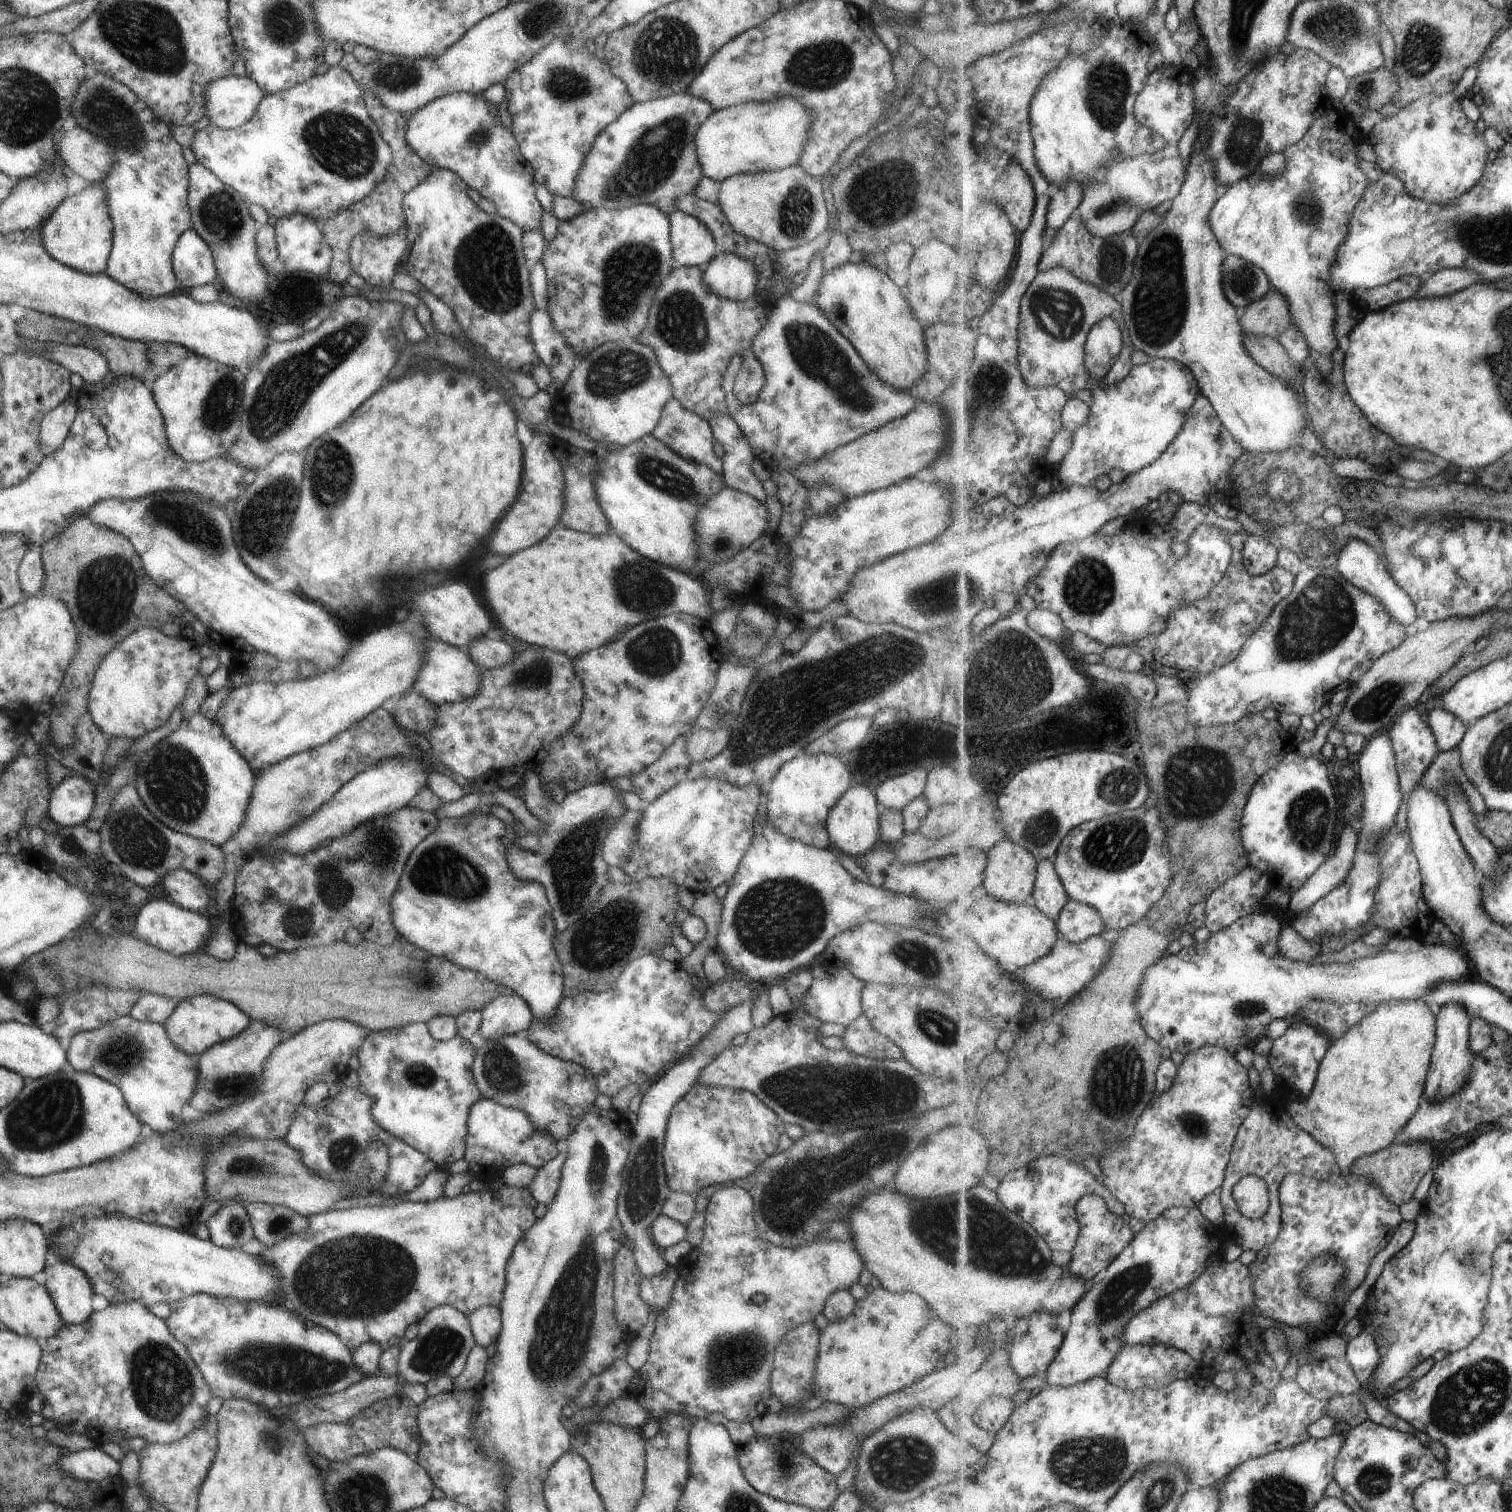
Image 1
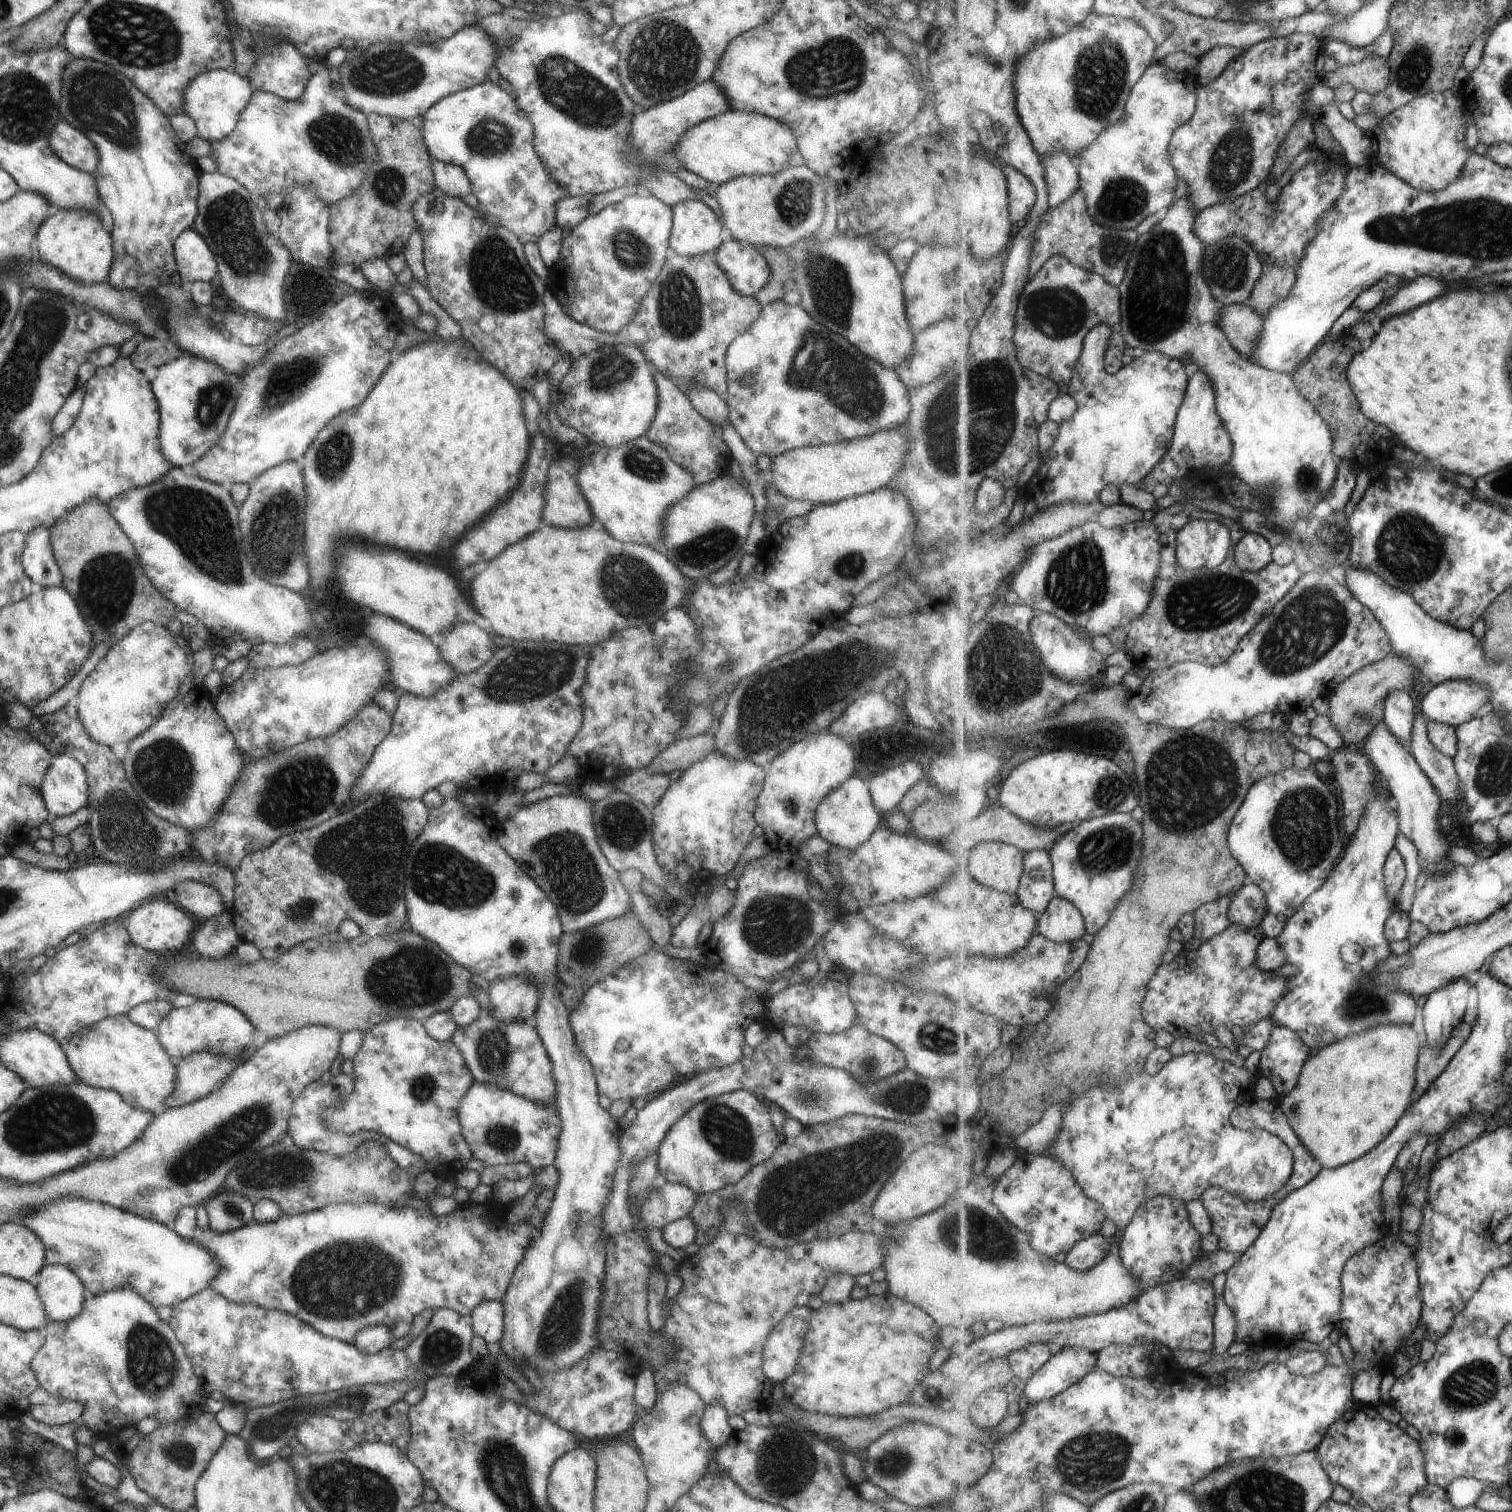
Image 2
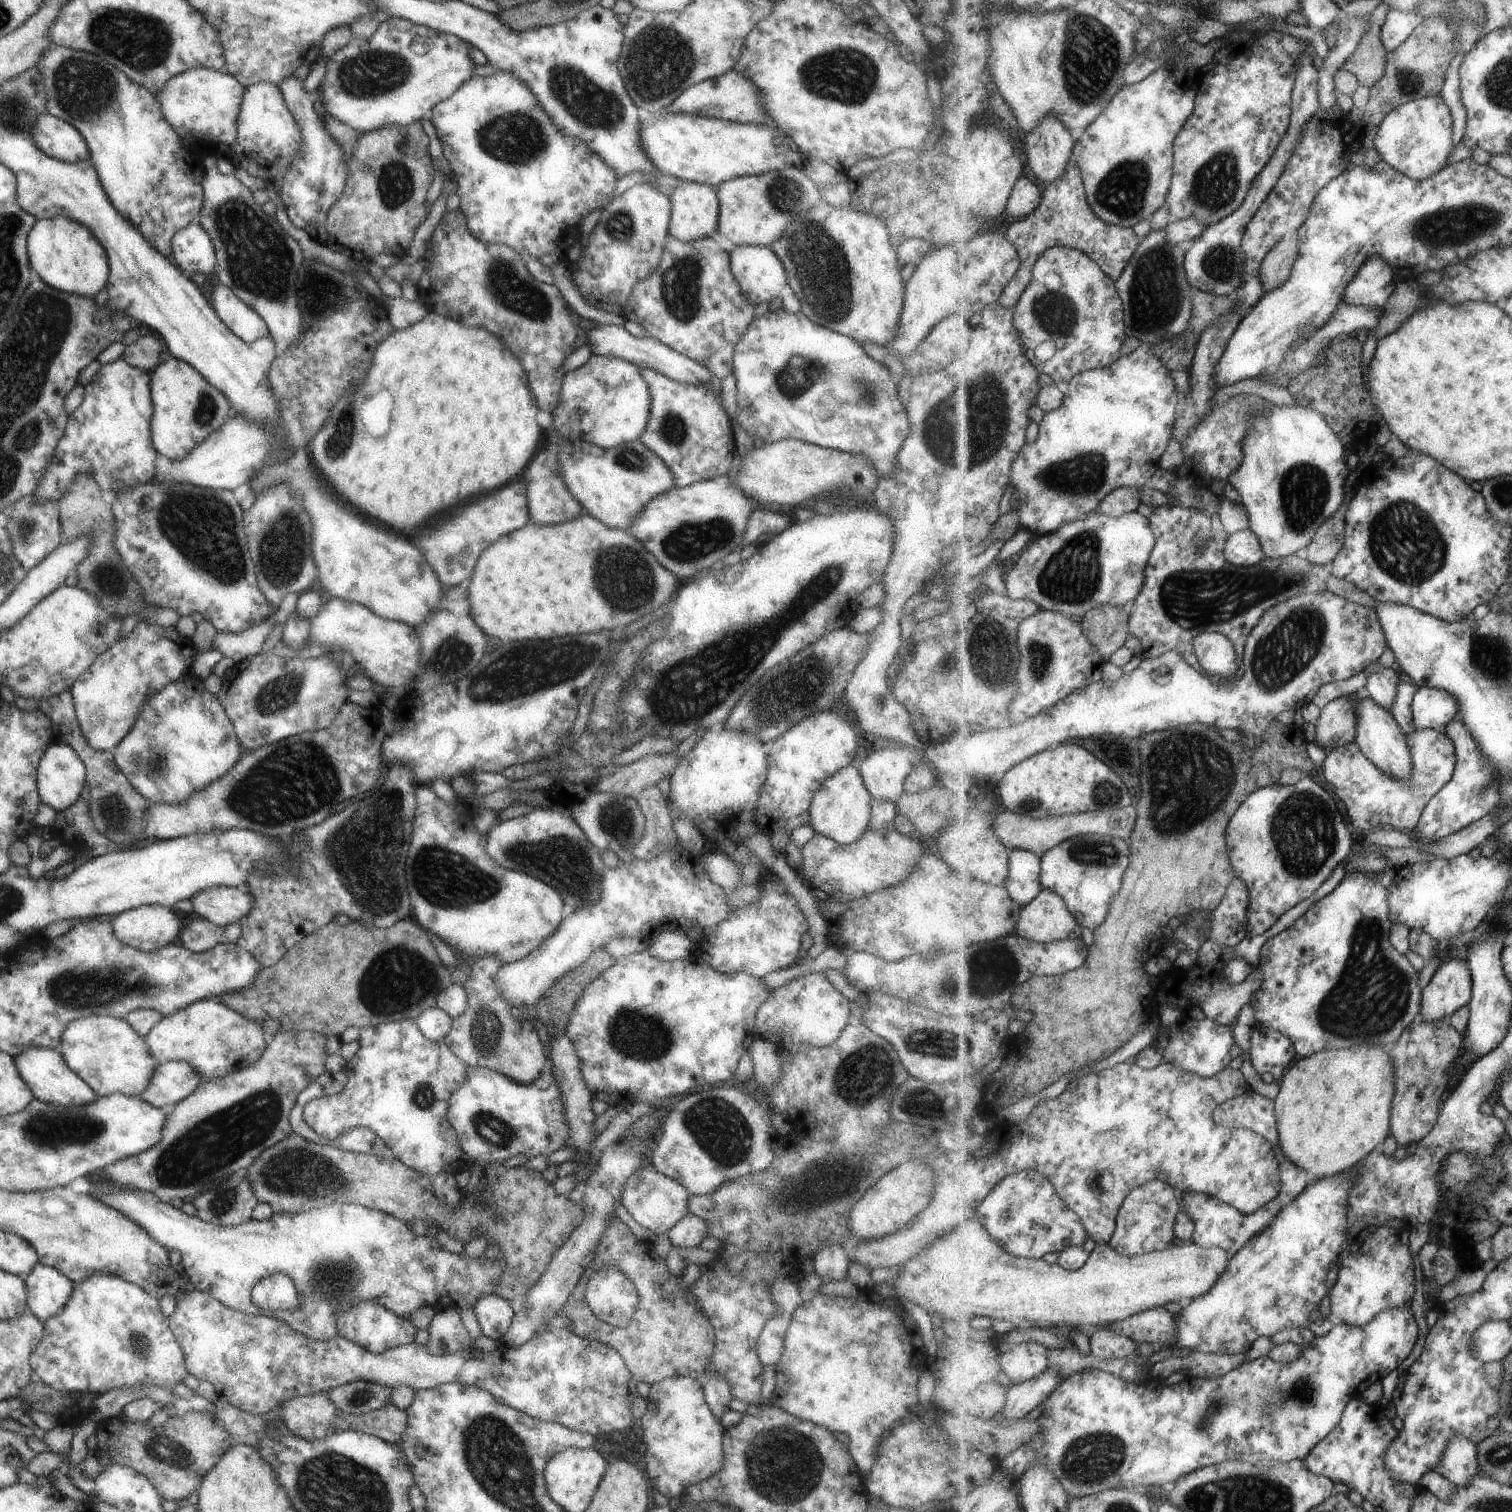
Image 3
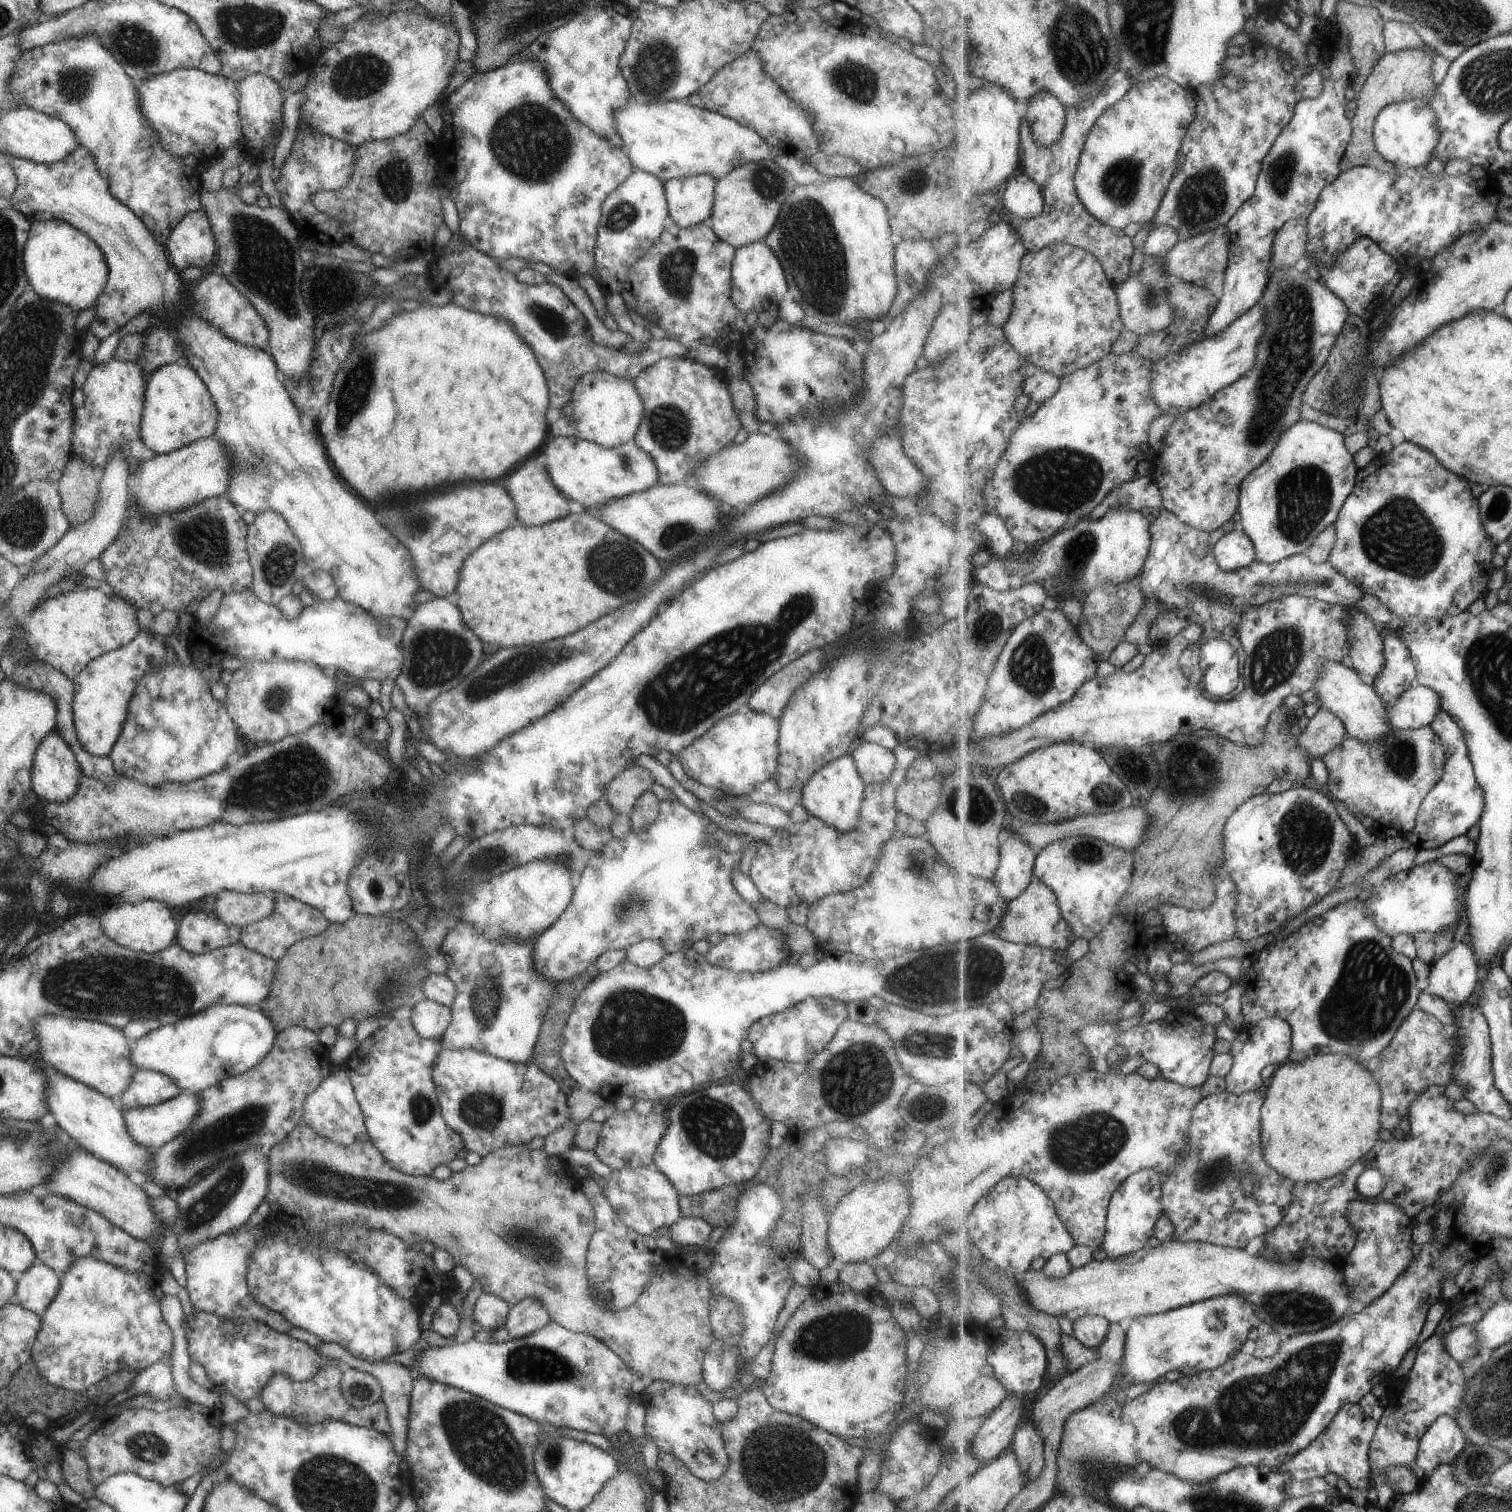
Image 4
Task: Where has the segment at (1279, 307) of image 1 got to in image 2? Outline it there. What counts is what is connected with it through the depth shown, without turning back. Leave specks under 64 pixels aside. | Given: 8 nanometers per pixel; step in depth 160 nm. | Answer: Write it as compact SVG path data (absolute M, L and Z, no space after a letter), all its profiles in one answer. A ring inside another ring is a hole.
M1265 263L1259 282L1252 293L1250 308L1255 308L1261 317L1267 316L1271 306L1285 300L1297 283L1295 268L1281 268L1277 264Z

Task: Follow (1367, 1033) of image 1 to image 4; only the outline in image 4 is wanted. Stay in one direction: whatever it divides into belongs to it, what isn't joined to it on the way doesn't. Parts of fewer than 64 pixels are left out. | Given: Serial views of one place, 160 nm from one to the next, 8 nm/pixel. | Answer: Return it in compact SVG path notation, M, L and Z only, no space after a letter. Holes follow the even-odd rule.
M1329 1053L1326 1055L1312 1056L1302 1061L1287 1061L1283 1066L1276 1068L1270 1078L1267 1100L1262 1108L1263 1146L1268 1163L1275 1171L1283 1173L1288 1179L1295 1182L1321 1182L1342 1172L1348 1171L1358 1160L1361 1160L1375 1146L1379 1140L1379 1132L1382 1126L1382 1088L1378 1078L1361 1062L1352 1056L1343 1053Z

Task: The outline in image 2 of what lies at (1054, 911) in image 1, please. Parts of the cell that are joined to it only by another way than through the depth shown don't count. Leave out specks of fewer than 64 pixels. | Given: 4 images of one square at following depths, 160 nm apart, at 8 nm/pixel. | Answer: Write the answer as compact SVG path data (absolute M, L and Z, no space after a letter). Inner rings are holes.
M1046 850L1027 852L1023 862L1025 862L1023 864L1025 870L1023 870L1023 879L1016 896L1027 910L1041 914L1047 910L1051 900L1058 896L1055 890L1050 852Z

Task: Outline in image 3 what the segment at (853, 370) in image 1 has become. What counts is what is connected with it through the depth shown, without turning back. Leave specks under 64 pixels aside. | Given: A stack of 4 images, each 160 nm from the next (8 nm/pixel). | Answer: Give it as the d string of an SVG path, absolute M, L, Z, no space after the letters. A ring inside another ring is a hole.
M777 308L773 312L769 311L759 318L755 318L741 338L733 347L733 356L731 356L731 371L735 378L735 404L737 424L749 434L752 438L759 438L763 443L777 442L777 440L796 439L806 444L827 448L829 450L837 450L839 452L849 452L849 454L857 454L867 458L880 481L883 476L887 476L887 470L891 470L891 466L895 464L895 452L898 452L903 438L907 435L907 418L905 416L905 406L901 404L901 400L897 397L895 382L891 380L888 368L867 356L861 344L857 343L853 338L832 332L823 326L818 326L808 320L800 311L795 313L785 312L783 308Z

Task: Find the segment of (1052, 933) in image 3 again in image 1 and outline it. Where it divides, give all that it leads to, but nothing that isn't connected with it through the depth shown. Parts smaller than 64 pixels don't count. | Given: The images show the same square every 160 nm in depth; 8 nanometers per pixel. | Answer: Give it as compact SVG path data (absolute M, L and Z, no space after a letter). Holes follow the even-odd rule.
M1069 900L1057 920L1057 932L1069 942L1079 943L1107 931L1107 924L1097 908Z

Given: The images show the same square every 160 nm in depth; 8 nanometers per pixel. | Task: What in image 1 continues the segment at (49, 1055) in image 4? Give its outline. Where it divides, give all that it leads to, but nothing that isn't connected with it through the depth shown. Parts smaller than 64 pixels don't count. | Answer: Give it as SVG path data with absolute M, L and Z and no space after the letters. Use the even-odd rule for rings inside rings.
M122 1015L104 1023L98 1028L79 1032L65 1042L66 1061L75 1072L91 1074L113 1084L127 1106L127 1109L141 1122L155 1132L167 1132L181 1124L180 1110L187 1105L197 1086L197 1068L187 1054L179 1052L165 1036L162 1024L139 1021L128 1015Z

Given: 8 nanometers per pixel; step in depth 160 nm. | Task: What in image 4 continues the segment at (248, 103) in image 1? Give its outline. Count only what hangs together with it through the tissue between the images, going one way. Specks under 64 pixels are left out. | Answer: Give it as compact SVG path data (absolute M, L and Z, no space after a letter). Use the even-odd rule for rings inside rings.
M179 67L135 83L135 88L143 116L171 156L181 159L191 154L200 163L218 159L224 150L241 141L236 82L223 75Z

